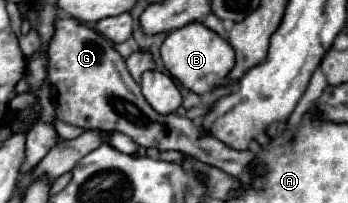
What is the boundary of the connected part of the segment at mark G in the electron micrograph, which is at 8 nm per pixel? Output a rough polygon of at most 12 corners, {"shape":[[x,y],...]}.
{"shape":[[57,16],[47,46],[59,120],[179,150],[243,186],[261,150],[231,150],[145,102],[113,42]]}

